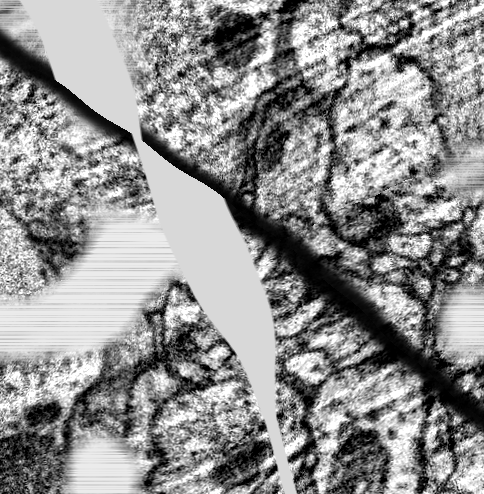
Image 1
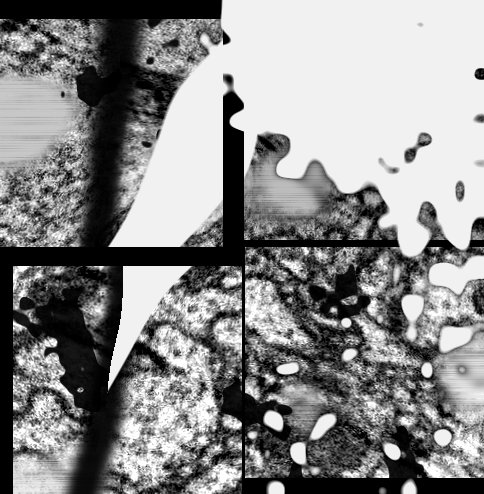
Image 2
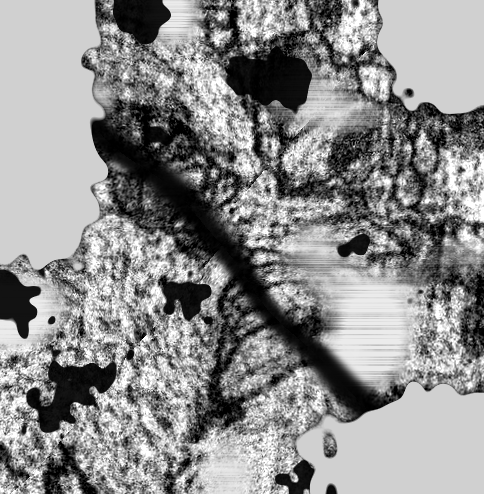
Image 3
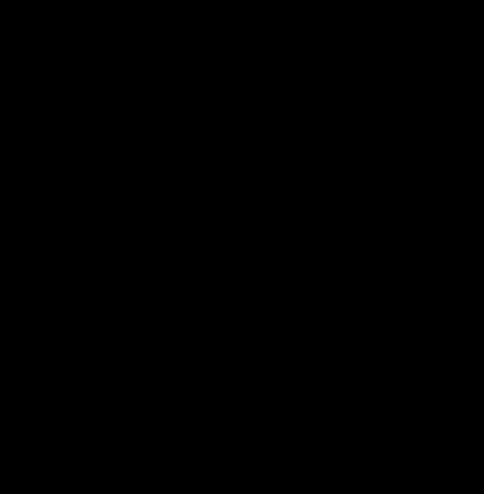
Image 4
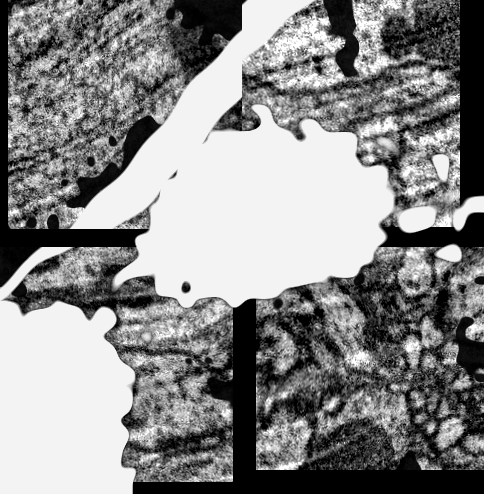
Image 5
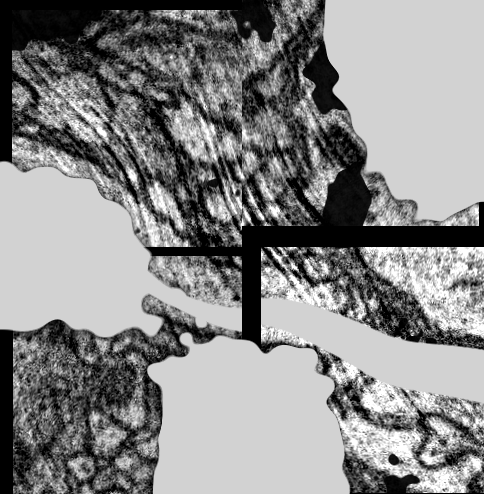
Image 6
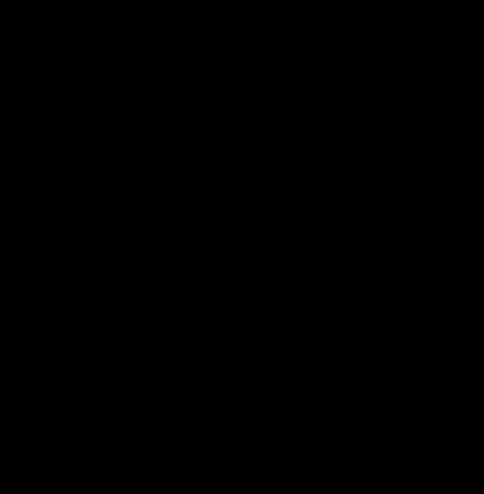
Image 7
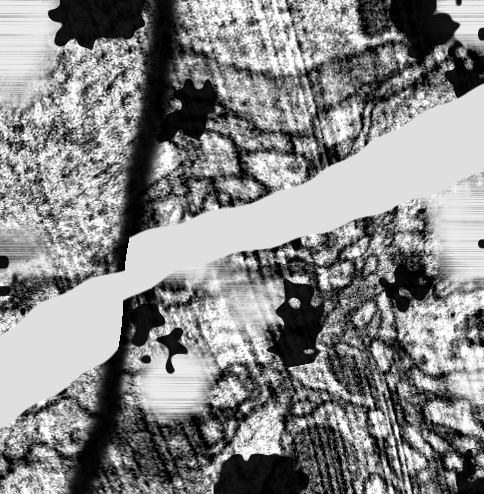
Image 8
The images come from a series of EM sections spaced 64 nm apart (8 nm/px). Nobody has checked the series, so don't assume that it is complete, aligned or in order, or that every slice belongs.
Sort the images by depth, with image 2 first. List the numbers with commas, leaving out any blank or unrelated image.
2, 1, 5, 8, 3, 6

